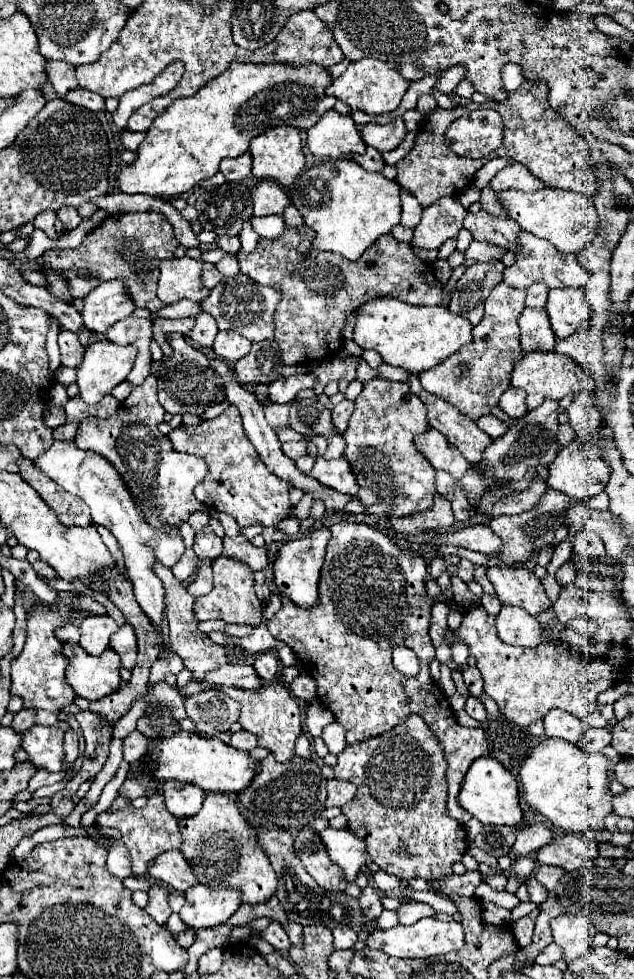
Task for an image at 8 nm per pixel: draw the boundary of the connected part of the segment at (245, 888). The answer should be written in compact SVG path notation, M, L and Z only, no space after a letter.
M206 794L198 814L178 820L182 846L180 852L190 862L194 876L200 884L214 888L236 888L242 894L242 904L258 906L270 900L276 892L276 874L262 854L262 848L250 838L250 828L238 810L238 804L224 794Z

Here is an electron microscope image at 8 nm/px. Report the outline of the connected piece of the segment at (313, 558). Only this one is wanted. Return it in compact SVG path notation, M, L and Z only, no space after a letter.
M328 528L308 532L300 538L286 542L274 560L274 584L278 592L282 596L288 596L300 608L310 610L318 606L318 580L320 580L320 570L322 570L328 540L330 540Z

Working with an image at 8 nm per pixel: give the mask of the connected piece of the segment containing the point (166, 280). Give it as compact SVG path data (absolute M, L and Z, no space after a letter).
M172 258L160 262L158 298L164 304L174 304L182 298L202 302L210 288L202 284L202 262L192 258Z

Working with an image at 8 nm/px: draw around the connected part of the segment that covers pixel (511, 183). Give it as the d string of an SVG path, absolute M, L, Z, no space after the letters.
M514 164L514 166L508 166L504 170L500 170L492 182L490 182L490 188L494 192L502 192L502 190L508 190L508 188L520 188L520 190L538 190L546 186L544 182L540 182L538 178L534 178L530 174L530 170L526 170L522 164Z

